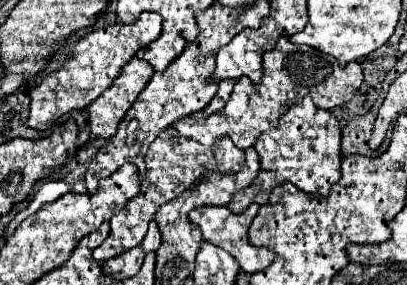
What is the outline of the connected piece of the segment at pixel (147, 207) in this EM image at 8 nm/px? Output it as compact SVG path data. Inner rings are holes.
M169 127L168 130L166 128L162 132L162 137L158 137L150 145L150 149L146 153L146 179L142 181L140 193L128 201L128 205L122 213L116 213L110 219L110 235L106 237L106 241L100 247L96 247L92 251L94 261L104 263L112 257L122 255L124 251L128 251L132 247L138 247L142 243L156 211L164 203L176 199L184 189L198 183L206 173L210 173L210 171L218 171L224 175L238 173L244 165L244 151L238 149L228 137L218 141L218 145L214 145L214 147L204 147L204 145L198 145L198 141L180 136L176 129Z

